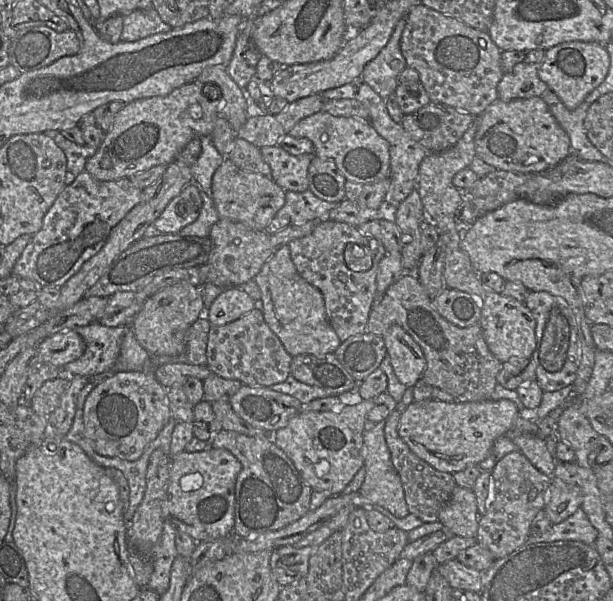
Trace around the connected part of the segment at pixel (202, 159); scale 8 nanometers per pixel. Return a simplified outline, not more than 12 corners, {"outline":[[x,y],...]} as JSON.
{"outline":[[211,137],[190,166],[193,180],[212,198],[212,178],[225,157]]}

